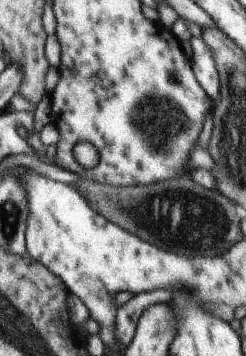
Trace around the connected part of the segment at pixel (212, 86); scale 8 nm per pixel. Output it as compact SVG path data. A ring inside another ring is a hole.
M190 37L189 45L191 49L189 60L193 75L204 92L215 100L219 93L219 78L211 51L201 37Z

